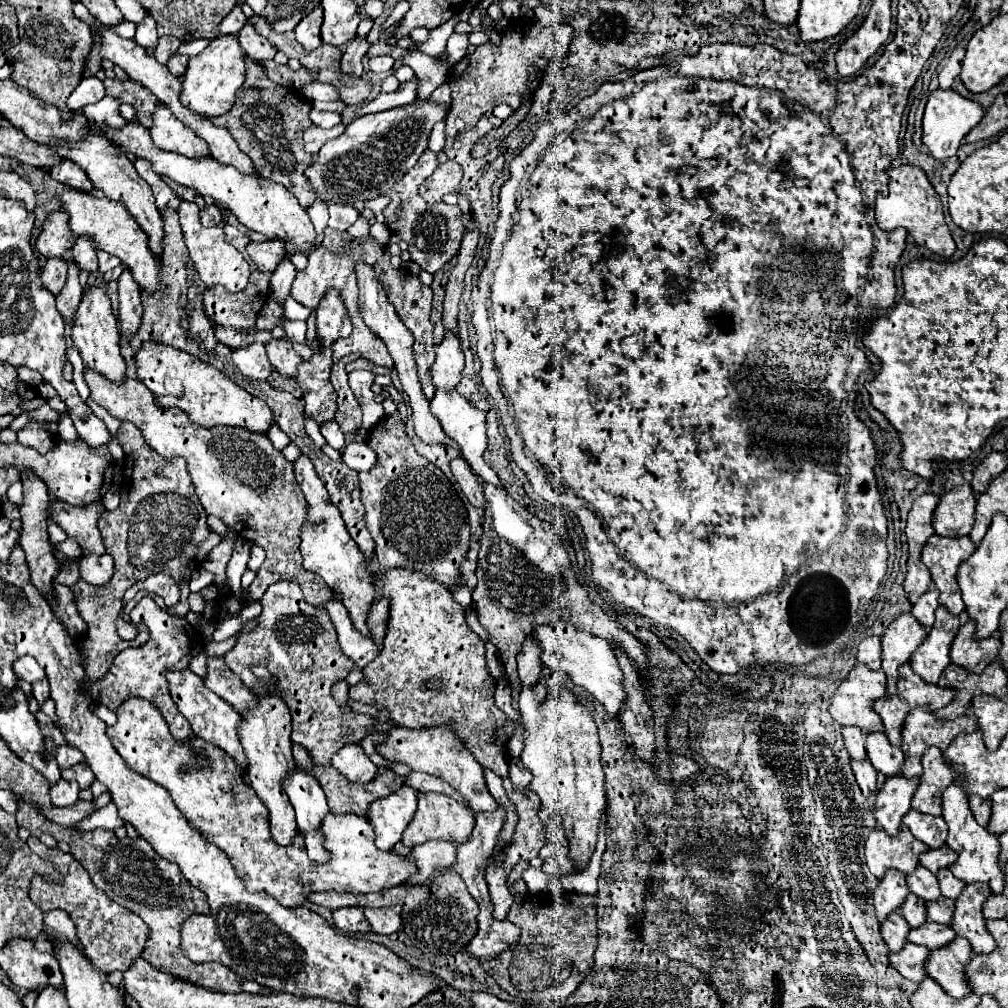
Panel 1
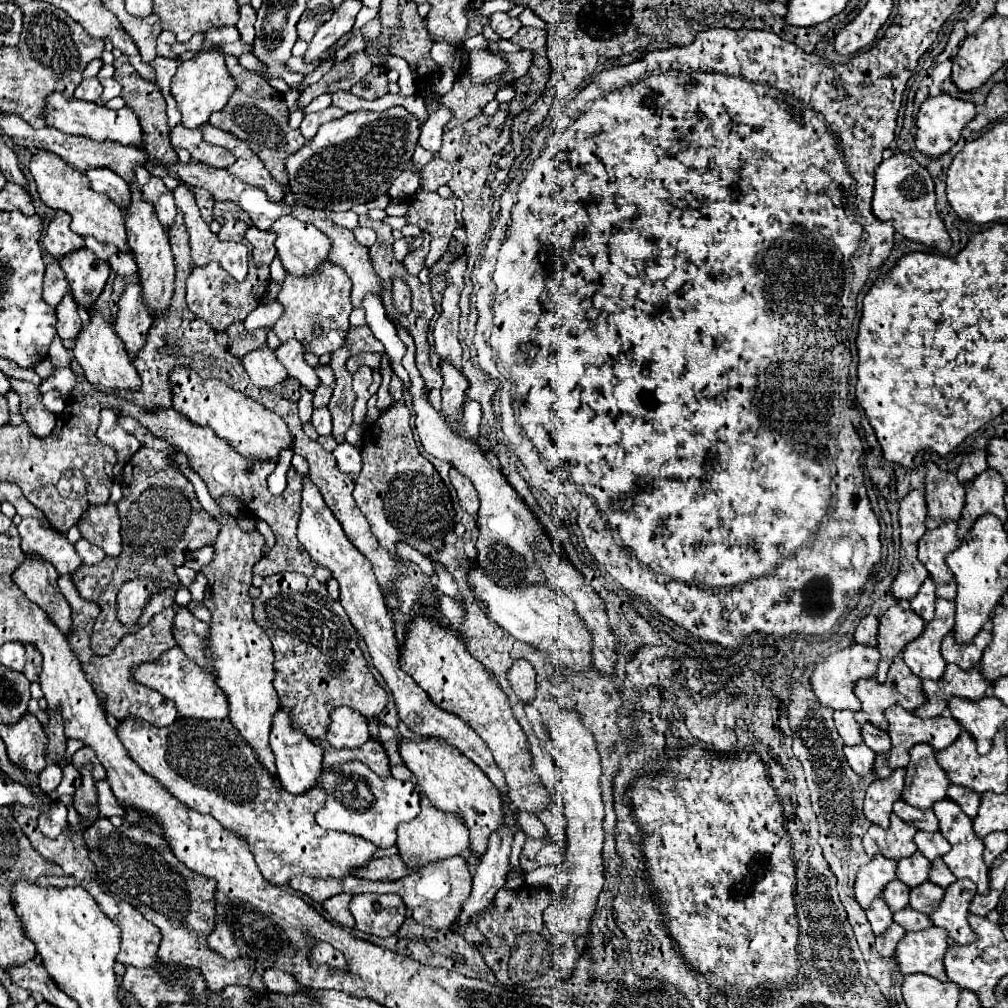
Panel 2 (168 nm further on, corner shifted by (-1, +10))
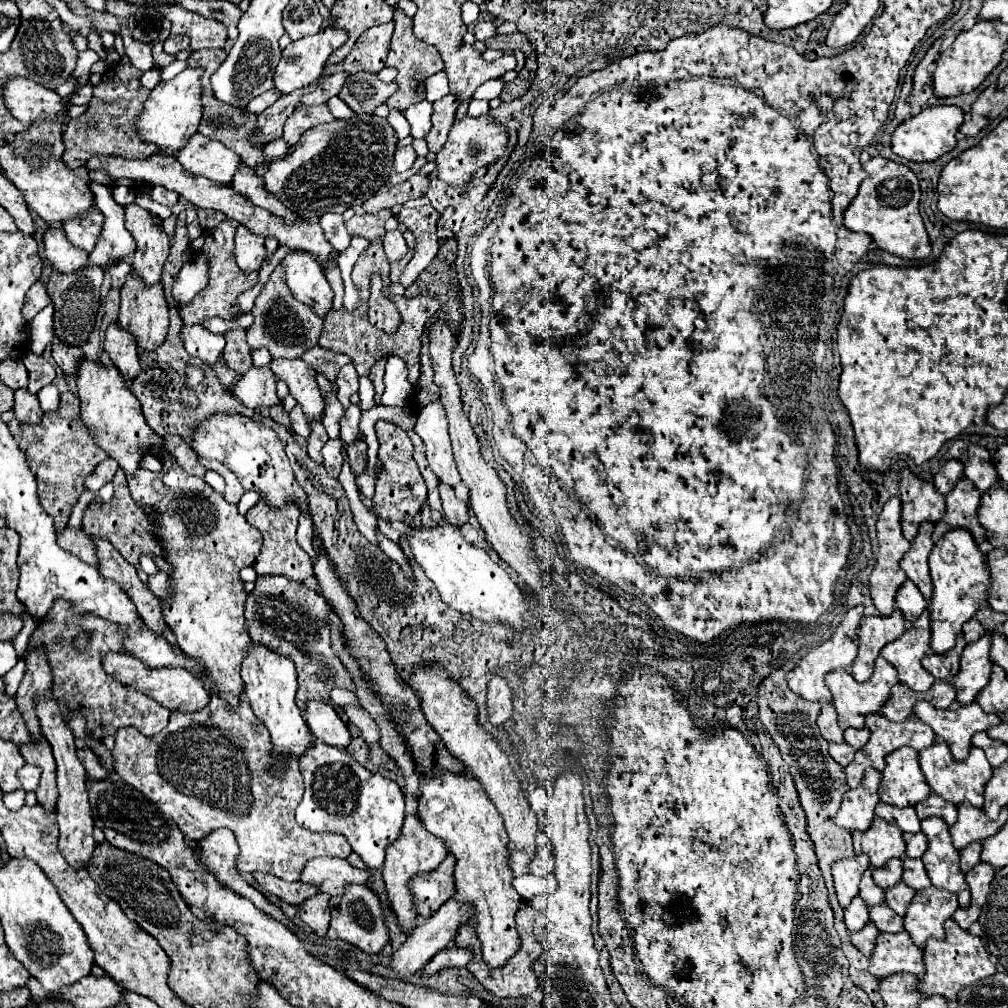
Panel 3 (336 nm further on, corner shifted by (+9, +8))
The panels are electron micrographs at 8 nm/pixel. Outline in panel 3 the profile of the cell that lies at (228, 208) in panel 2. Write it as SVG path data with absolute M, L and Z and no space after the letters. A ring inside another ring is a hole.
M198 210L198 222L202 226L202 230L212 230L214 226L218 226L226 216L222 212L216 210Z

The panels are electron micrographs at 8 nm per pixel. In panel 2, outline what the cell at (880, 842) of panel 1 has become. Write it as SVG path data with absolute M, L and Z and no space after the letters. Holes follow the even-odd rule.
M896 814L890 816L890 828L884 830L876 824L868 828L864 834L864 850L870 858L874 858L878 852L884 854L890 860L902 860L916 852L914 834L918 830L910 826L908 822L902 822Z

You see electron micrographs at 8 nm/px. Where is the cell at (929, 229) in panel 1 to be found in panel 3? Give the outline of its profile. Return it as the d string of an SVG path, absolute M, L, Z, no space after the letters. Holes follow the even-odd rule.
M874 156L862 164L866 180L862 182L858 196L844 210L842 224L852 232L864 232L872 238L878 250L890 252L904 260L924 260L932 246L918 210L920 186L912 170L882 156Z

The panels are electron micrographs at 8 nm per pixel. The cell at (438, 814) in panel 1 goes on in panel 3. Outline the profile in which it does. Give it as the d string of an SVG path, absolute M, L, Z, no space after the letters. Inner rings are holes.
M414 814L406 816L400 838L396 840L396 844L388 846L384 868L382 868L382 880L384 880L384 886L386 886L386 894L388 894L388 906L394 912L394 916L398 920L398 926L404 934L410 934L410 930L414 928L414 920L418 916L416 906L414 906L414 896L408 888L410 878L416 876L416 874L426 874L426 872L436 870L440 866L440 862L444 860L444 856L448 856L448 850L444 848L444 842L436 840L436 836L432 836L422 826L418 816L414 816Z

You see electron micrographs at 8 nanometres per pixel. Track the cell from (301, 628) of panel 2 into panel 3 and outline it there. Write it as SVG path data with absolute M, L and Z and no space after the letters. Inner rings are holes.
M258 576L256 588L248 594L246 624L250 638L294 660L300 686L300 690L296 692L296 704L302 710L308 700L330 702L328 694L332 688L346 688L354 692L350 674L330 648L330 612L332 610L328 608L328 604L314 590L286 576Z

